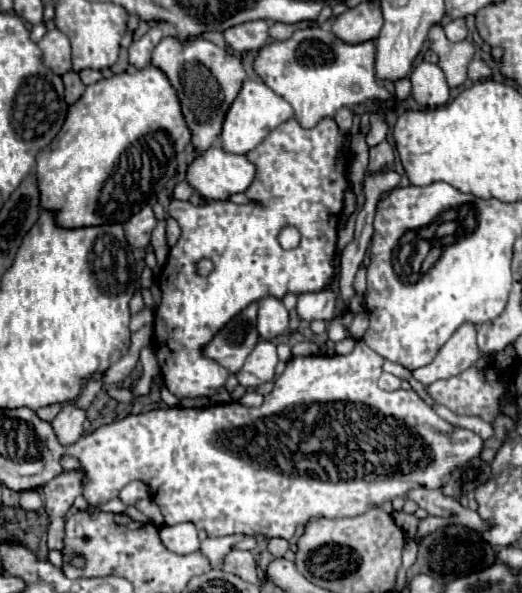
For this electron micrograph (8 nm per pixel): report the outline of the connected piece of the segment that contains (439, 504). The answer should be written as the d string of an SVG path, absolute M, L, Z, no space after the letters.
M416 488L412 490L406 498L412 498L420 508L424 508L430 516L440 516L440 518L448 518L456 524L464 524L470 526L472 530L476 530L478 534L484 534L492 528L492 524L484 518L480 518L480 514L476 510L464 508L458 500L446 496L442 492L442 488L436 490L428 490L428 488Z

